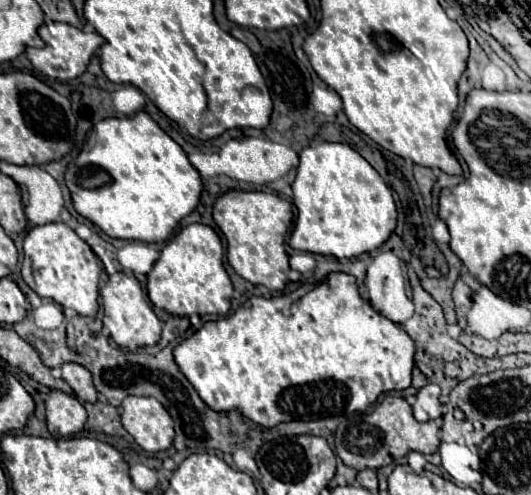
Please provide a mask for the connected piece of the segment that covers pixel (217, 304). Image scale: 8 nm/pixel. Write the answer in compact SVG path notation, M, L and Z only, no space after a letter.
M189 224L169 240L153 270L147 274L147 294L153 306L177 316L191 314L227 314L231 308L233 284L223 266L221 238L207 224Z

